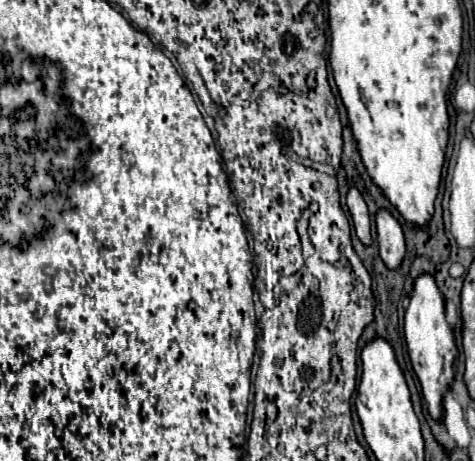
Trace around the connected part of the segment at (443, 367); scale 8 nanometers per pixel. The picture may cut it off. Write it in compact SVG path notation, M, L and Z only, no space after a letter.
M428 273L420 275L414 285L410 305L404 317L404 333L406 333L406 347L408 347L410 363L422 385L422 395L426 399L428 413L432 419L440 421L444 419L444 405L442 405L444 395L450 389L450 383L454 379L454 361L458 359L458 347L450 331L450 325L446 321L442 293L438 291L434 277Z

